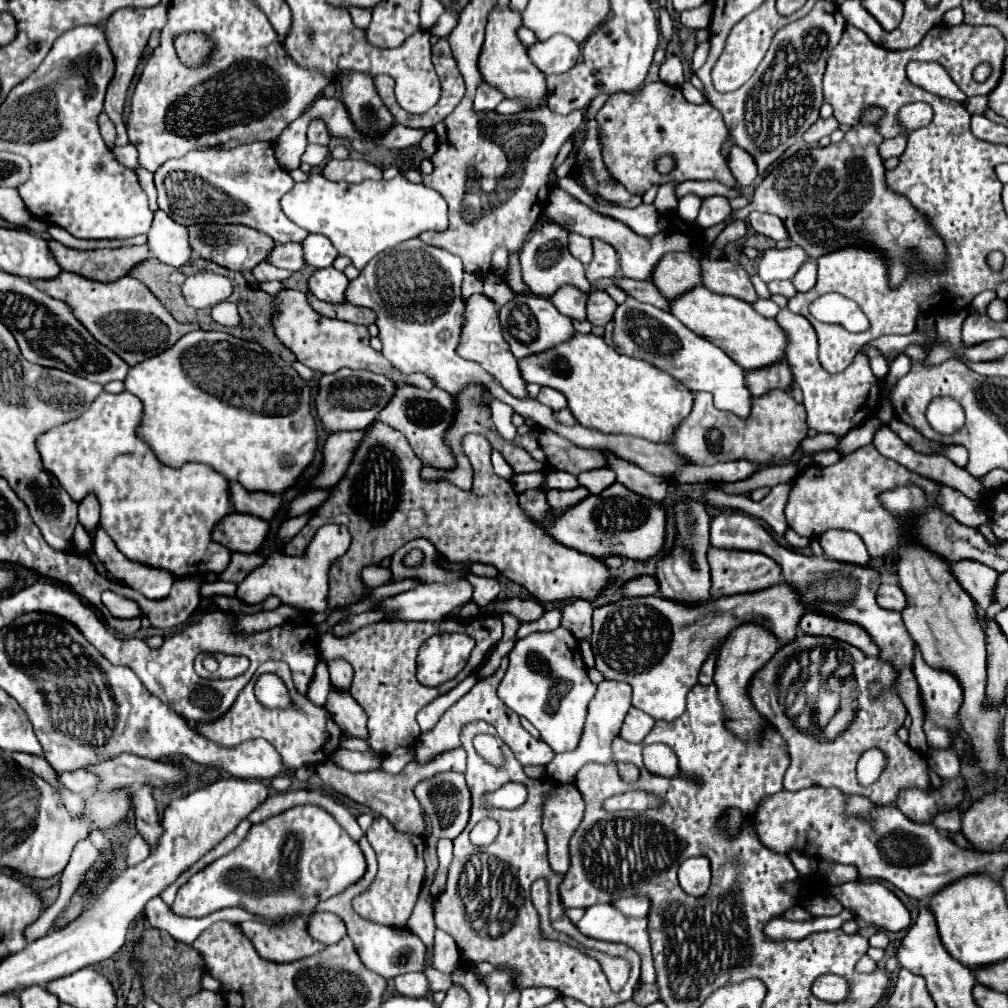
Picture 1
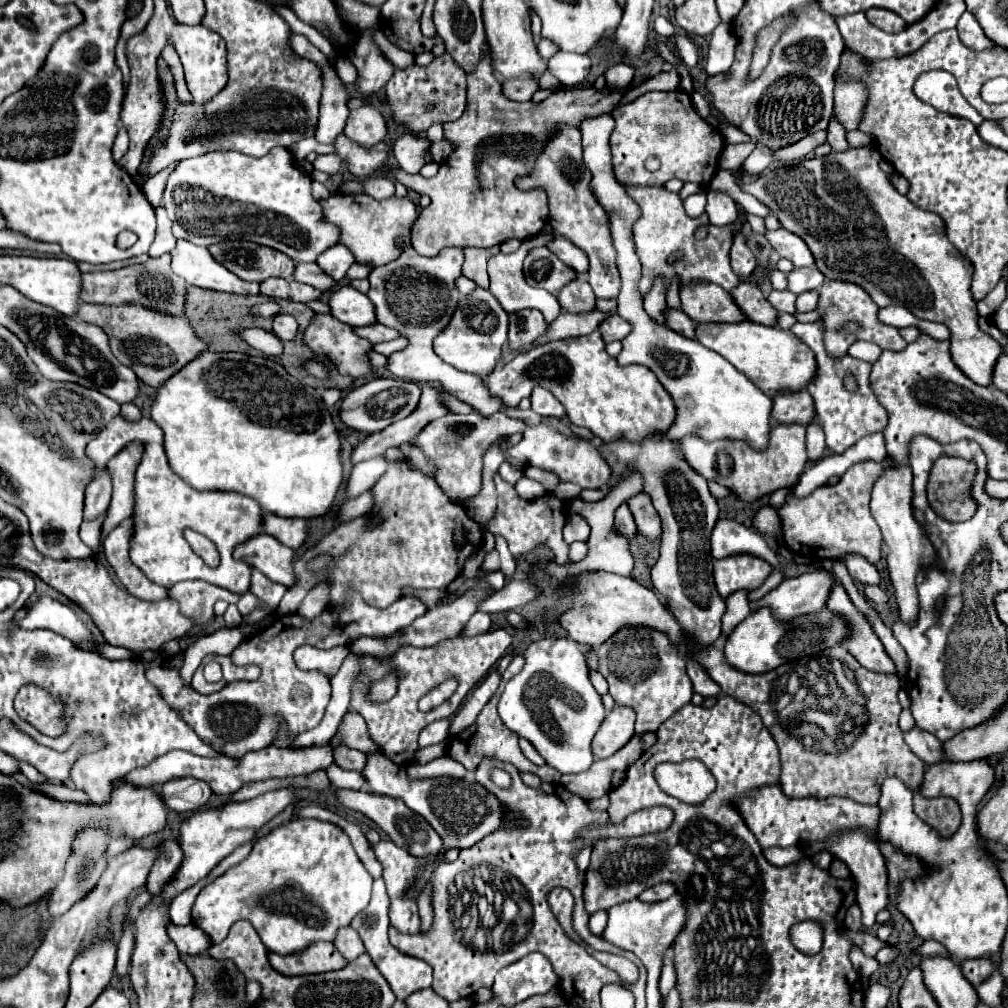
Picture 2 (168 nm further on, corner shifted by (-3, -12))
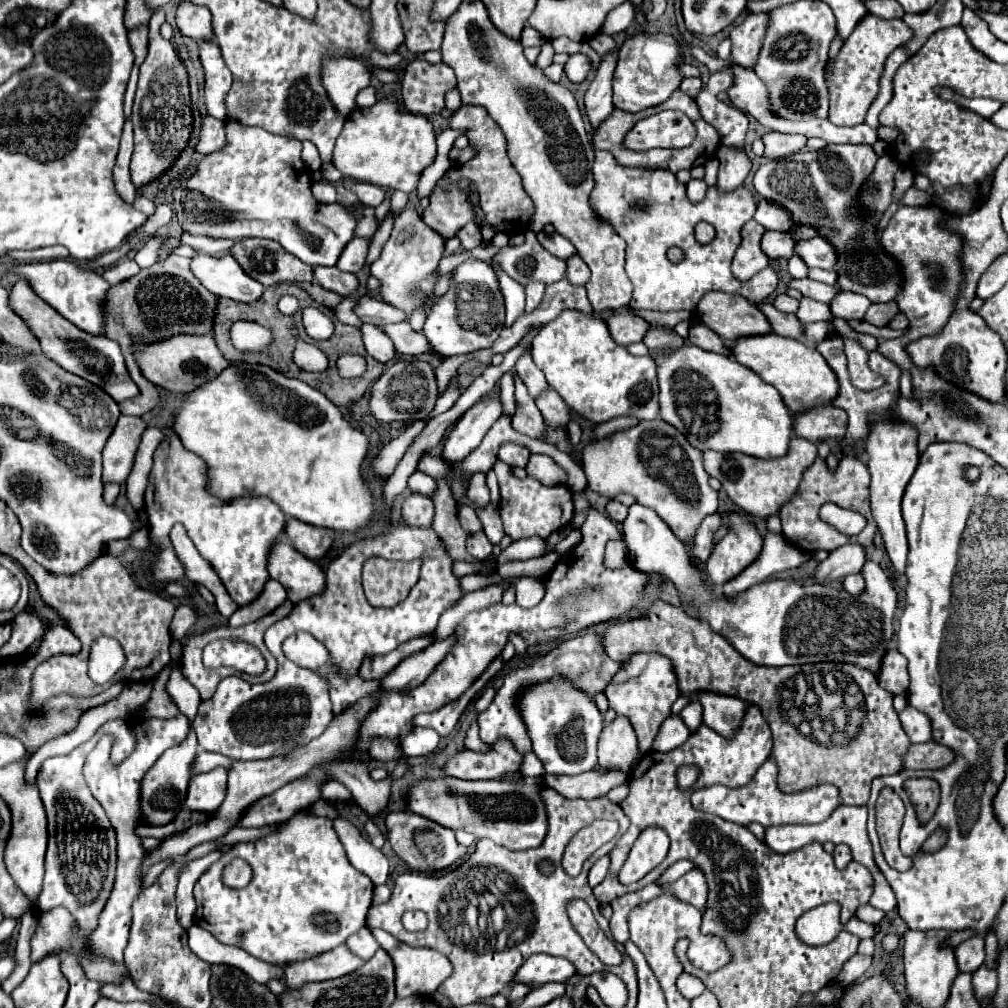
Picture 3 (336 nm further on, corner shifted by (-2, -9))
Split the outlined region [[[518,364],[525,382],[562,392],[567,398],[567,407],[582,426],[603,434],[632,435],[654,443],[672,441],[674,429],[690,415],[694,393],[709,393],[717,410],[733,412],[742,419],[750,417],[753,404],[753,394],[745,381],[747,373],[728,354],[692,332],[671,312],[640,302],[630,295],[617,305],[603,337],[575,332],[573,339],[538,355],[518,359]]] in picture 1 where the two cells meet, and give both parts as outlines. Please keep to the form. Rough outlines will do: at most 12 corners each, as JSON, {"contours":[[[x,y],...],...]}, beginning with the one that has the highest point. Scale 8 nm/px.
{"contours":[[[627,295],[603,340],[717,410],[750,417],[747,374],[671,312]],[[603,337],[518,359],[577,423],[669,443],[694,393]]]}

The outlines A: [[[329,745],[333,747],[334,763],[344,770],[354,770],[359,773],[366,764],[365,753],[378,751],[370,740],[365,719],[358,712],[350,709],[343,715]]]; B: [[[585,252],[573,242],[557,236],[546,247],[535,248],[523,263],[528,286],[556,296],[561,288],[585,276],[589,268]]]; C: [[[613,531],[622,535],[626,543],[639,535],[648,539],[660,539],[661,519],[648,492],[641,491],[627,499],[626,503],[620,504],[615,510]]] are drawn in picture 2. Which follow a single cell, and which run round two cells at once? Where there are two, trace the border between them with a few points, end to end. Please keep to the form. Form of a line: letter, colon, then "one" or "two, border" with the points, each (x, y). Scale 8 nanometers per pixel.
A: two, border (333, 748), (344, 745), (359, 749), (364, 753)
B: two, border (546, 247), (563, 262), (579, 275)
C: two, border (626, 503), (632, 514), (636, 529), (640, 534)

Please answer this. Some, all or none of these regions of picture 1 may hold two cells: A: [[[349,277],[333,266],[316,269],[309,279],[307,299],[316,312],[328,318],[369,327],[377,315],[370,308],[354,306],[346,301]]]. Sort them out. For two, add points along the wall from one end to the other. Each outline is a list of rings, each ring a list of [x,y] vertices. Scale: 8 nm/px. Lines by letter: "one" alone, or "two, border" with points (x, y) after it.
A: two, border (308, 291), (319, 299), (330, 303), (347, 301)

